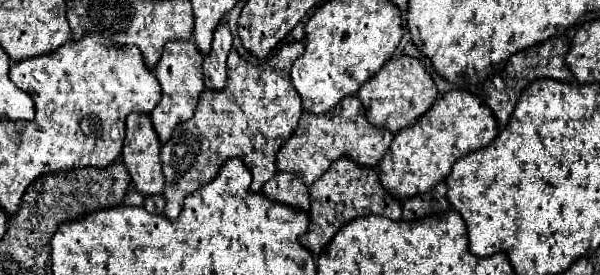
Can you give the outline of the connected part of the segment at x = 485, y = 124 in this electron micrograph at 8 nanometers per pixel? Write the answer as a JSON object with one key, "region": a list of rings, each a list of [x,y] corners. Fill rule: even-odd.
{"region":[[[451,90],[437,98],[431,110],[423,114],[417,124],[401,130],[393,138],[385,158],[379,162],[381,186],[395,198],[419,196],[445,180],[455,160],[485,148],[497,134],[499,128],[493,120],[493,112],[489,112],[477,96],[467,90]]]}

